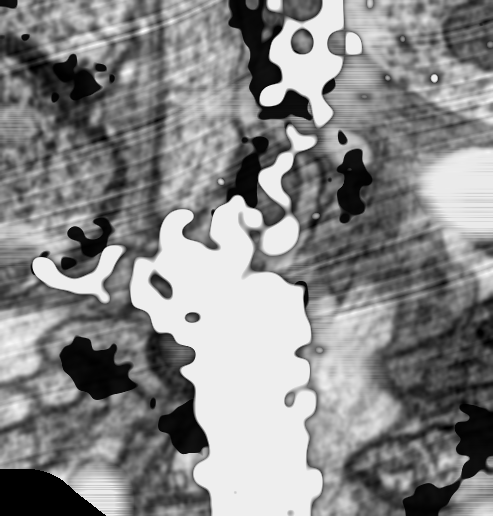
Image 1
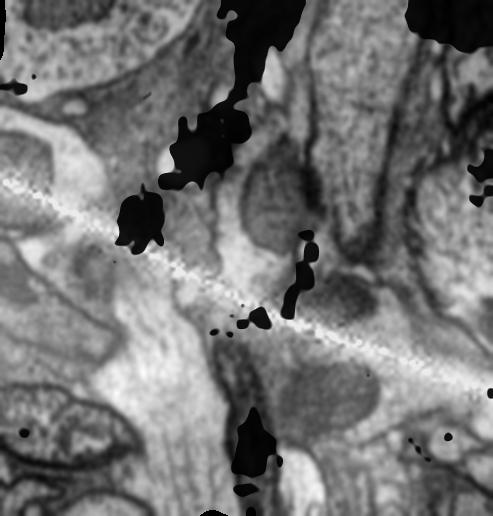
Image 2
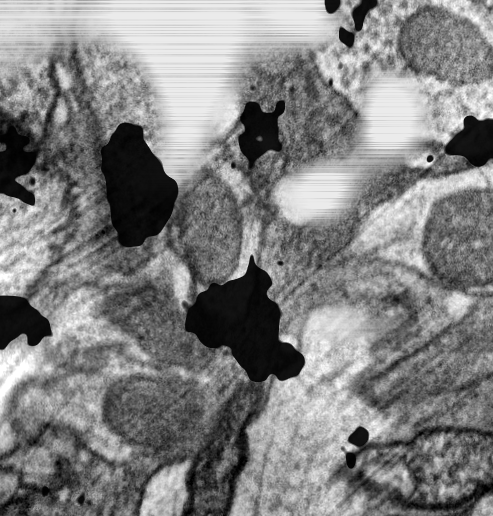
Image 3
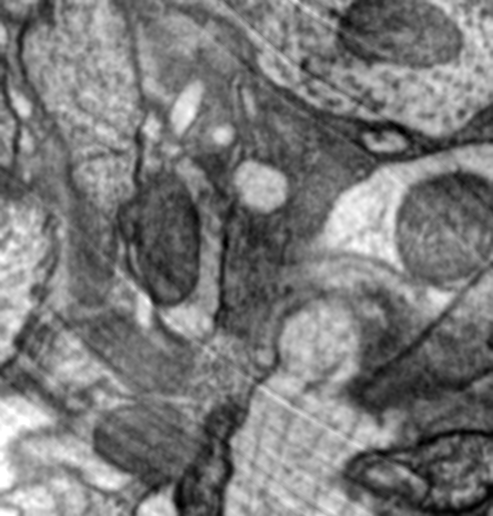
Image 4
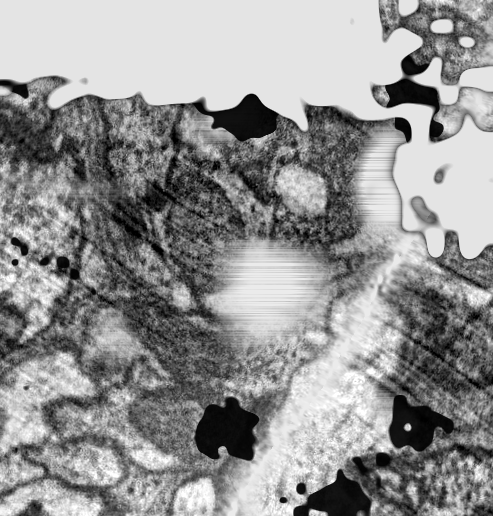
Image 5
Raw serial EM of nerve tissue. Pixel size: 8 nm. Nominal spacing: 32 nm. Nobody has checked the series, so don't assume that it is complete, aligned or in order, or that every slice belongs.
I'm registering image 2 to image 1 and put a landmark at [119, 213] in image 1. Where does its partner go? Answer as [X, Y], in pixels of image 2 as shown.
[406, 247]

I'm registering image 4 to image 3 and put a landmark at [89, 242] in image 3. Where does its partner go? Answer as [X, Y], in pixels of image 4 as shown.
[65, 277]

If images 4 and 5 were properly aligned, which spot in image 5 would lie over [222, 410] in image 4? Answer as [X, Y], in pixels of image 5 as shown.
[262, 393]

